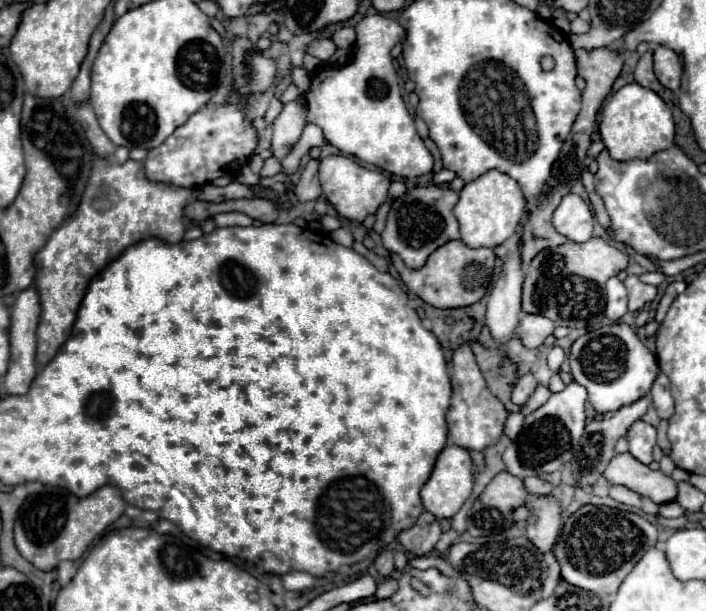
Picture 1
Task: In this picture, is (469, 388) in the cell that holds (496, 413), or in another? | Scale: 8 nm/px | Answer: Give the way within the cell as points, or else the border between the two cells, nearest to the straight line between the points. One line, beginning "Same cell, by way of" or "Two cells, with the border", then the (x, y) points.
Same cell, by way of (481, 401)

